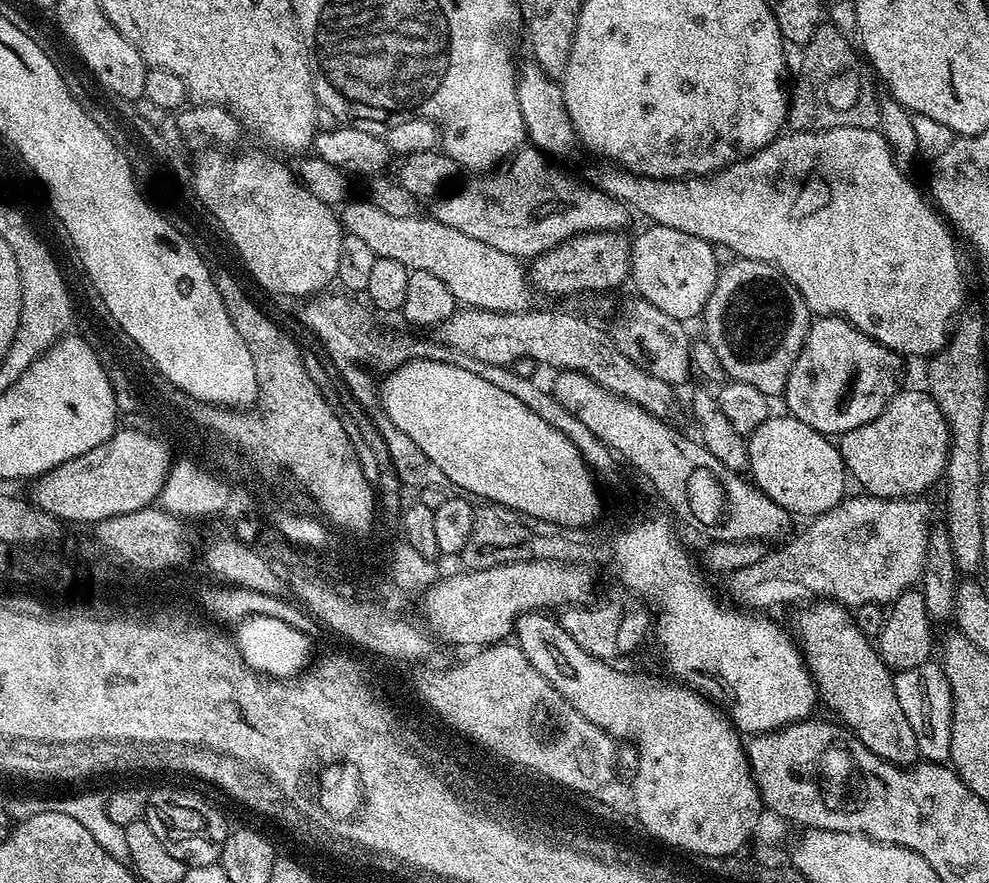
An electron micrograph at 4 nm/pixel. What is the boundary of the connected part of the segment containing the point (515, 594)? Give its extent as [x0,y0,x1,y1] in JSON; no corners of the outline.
[423,558,592,646]

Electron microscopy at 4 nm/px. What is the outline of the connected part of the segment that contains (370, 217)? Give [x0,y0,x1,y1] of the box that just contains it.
[339,204,533,312]

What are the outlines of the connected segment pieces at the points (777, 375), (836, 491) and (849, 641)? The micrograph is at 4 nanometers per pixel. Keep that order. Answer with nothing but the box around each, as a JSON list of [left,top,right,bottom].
[[702,258,810,398],[747,414,846,518],[790,602,917,766]]

